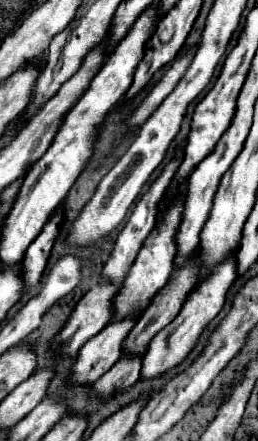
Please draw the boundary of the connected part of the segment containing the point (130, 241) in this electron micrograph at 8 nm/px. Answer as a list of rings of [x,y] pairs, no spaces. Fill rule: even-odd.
[[[181,146],[181,150],[177,152],[175,160],[173,160],[173,162],[169,162],[169,164],[165,166],[165,170],[161,172],[161,176],[159,176],[159,178],[151,184],[151,188],[143,194],[143,198],[141,198],[141,202],[135,206],[135,210],[133,210],[133,214],[131,214],[129,222],[127,222],[127,224],[125,224],[125,228],[121,230],[121,234],[119,234],[119,238],[117,238],[117,242],[115,242],[115,248],[113,248],[113,252],[111,252],[109,260],[107,260],[105,268],[103,268],[103,278],[107,278],[107,282],[123,282],[123,280],[125,280],[125,276],[127,276],[127,272],[129,272],[131,264],[135,262],[135,258],[137,258],[137,254],[139,254],[139,250],[141,250],[141,246],[143,246],[145,238],[151,234],[151,230],[153,230],[153,226],[155,226],[157,204],[159,204],[161,196],[165,194],[165,190],[169,188],[169,182],[173,180],[175,172],[177,172],[177,166],[179,166],[179,162],[181,162],[181,152],[183,152],[183,146]]]

